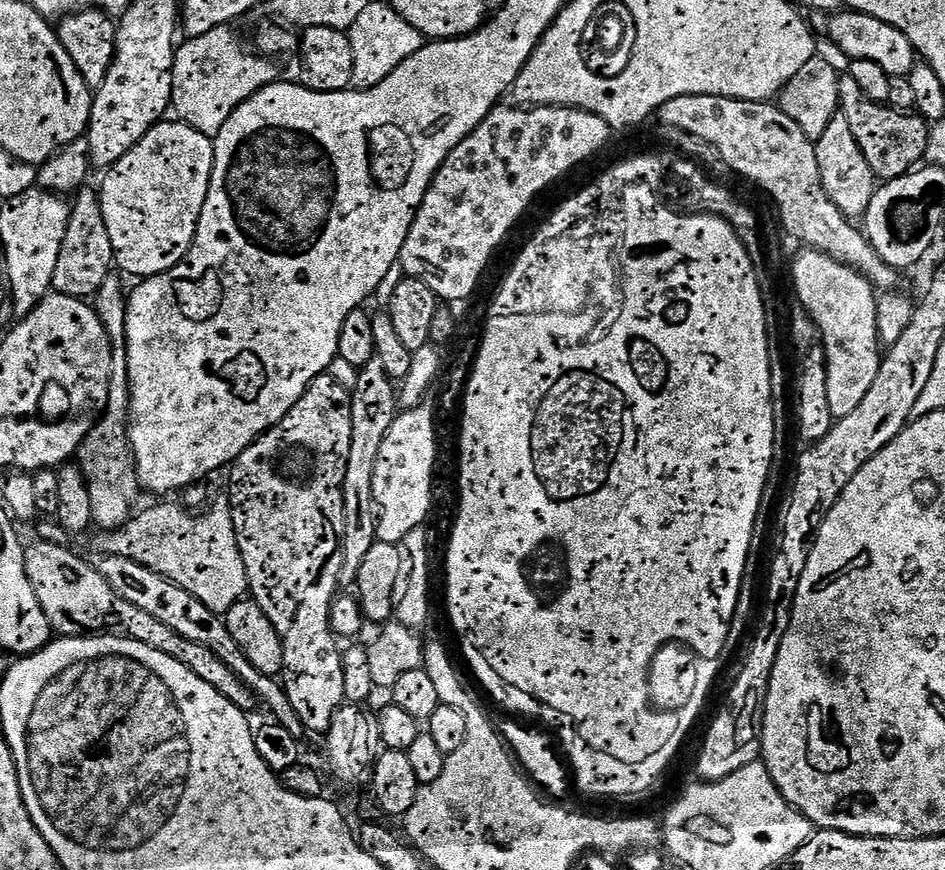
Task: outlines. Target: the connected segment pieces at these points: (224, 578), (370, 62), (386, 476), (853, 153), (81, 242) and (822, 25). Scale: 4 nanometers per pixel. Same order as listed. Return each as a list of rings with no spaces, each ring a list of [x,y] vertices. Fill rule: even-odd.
[[[227,499],[216,500],[201,516],[191,516],[187,507],[179,508],[176,504],[164,504],[168,502],[156,502],[153,508],[145,512],[137,511],[128,523],[121,528],[109,531],[107,535],[100,534],[96,540],[96,548],[103,550],[109,556],[121,556],[124,559],[133,560],[158,575],[164,576],[170,583],[174,583],[188,591],[209,607],[214,613],[227,614],[238,601],[245,599],[249,591],[246,566],[242,562],[242,554],[238,550],[236,531],[232,521],[232,510],[228,506]]]
[[[375,2],[367,6],[347,35],[354,54],[352,83],[360,90],[378,86],[378,82],[394,74],[394,70],[402,66],[406,58],[418,54],[418,50],[422,50],[426,43],[426,37],[414,30],[414,26],[396,13],[396,9],[388,2]]]
[[[428,402],[407,407],[397,413],[394,422],[387,431],[386,439],[378,452],[378,461],[374,466],[374,498],[377,514],[377,535],[379,541],[399,545],[416,528],[421,527],[432,506],[432,482],[436,466],[436,448],[438,452],[438,432],[434,430],[434,412]]]
[[[837,114],[826,126],[822,138],[815,141],[818,170],[822,178],[822,186],[828,197],[849,218],[859,217],[870,206],[871,198],[878,187],[878,178],[870,170],[858,142],[854,138],[854,130],[850,130],[850,122],[842,114]]]
[[[81,188],[75,193],[71,203],[71,218],[59,246],[58,263],[52,279],[52,289],[57,295],[80,299],[93,297],[115,265],[113,242],[110,241],[106,220],[102,215],[99,191],[90,188]]]
[[[842,8],[842,10],[839,10],[830,13],[821,10],[822,12],[816,13],[813,17],[811,16],[810,22],[813,29],[818,32],[819,30],[826,30],[827,36],[825,37],[829,40],[829,43],[836,44],[839,49],[849,56],[849,59],[878,62],[882,66],[883,72],[890,78],[909,77],[916,61],[916,55],[915,48],[908,38],[900,36],[898,42],[894,42],[897,31],[889,23],[856,9]],[[826,13],[831,15],[828,16]]]

